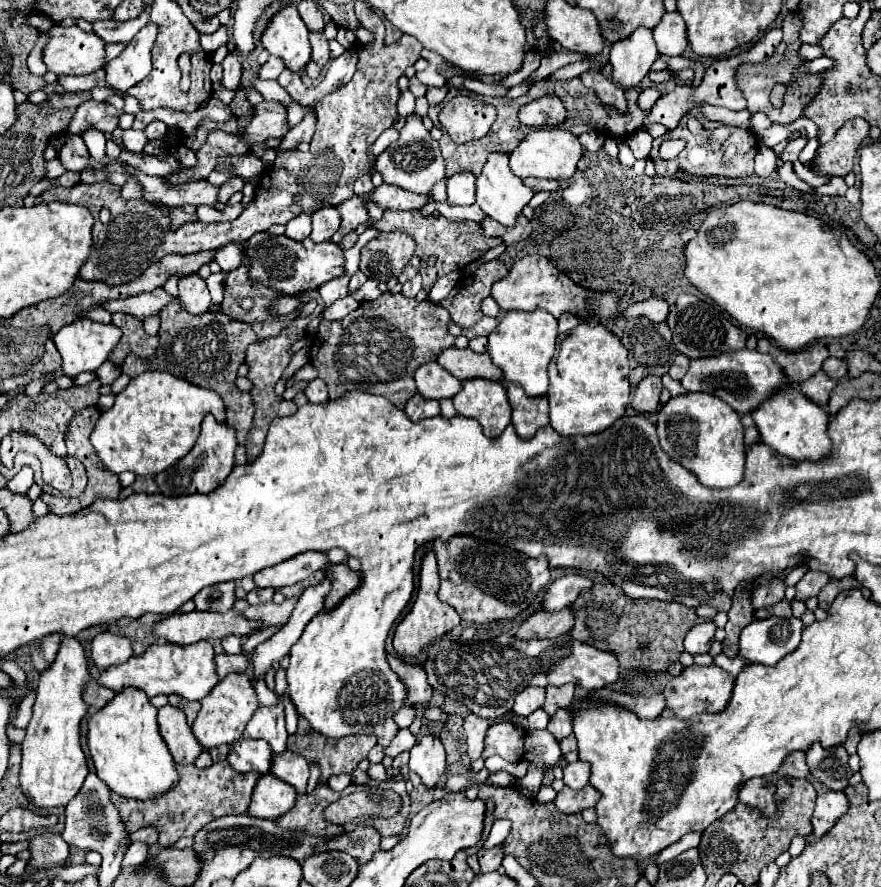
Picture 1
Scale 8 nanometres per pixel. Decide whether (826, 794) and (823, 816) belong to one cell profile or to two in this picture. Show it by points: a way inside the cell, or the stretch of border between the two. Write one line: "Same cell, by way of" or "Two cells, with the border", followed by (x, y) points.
Same cell, by way of (823, 805)

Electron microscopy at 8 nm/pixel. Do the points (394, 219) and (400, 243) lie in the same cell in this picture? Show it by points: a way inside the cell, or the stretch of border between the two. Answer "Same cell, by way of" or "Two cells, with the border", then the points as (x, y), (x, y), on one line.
Two cells, with the border (380, 233), (401, 231), (407, 233), (415, 240), (415, 253), (398, 277)

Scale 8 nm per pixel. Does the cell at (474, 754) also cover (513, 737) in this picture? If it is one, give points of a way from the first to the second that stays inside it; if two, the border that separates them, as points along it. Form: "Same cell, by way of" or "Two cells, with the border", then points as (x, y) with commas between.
Two cells, with the border (482, 758), (483, 750), (485, 749), (485, 736), (487, 735), (489, 728), (491, 728), (491, 726), (494, 726), (496, 723), (503, 723), (505, 720)

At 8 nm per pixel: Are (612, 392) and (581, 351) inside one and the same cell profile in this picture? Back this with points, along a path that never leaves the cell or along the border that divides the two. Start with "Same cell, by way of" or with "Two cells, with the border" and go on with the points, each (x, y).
Same cell, by way of (595, 370)

